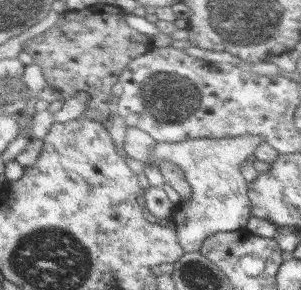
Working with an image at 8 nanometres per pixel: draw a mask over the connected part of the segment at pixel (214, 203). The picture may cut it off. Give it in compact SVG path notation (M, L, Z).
M245 134L219 139L195 138L182 142L156 142L150 158L144 164L158 166L158 161L170 161L182 169L191 188L191 197L179 201L170 225L174 227L178 245L185 253L198 251L202 240L220 232L232 232L246 226L250 216L247 182L240 174L240 164L252 158L254 148L262 144L260 135Z

